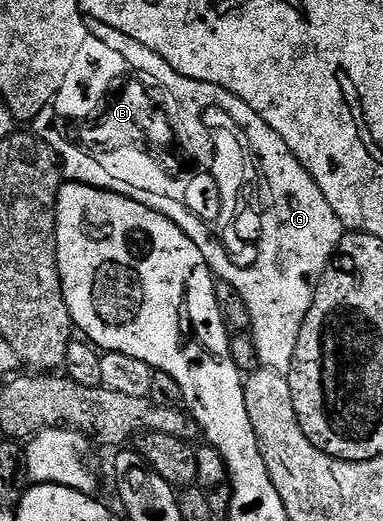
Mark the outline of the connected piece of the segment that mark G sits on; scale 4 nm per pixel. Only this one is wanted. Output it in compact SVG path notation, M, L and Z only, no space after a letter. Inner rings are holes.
M90 20L88 26L89 37L97 40L102 50L107 47L117 49L130 57L137 69L159 75L159 80L169 85L169 89L181 89L181 101L185 101L185 105L197 105L197 109L193 109L199 117L197 125L207 129L207 135L215 135L215 131L228 125L241 129L249 144L249 158L237 161L223 171L213 171L219 159L219 141L214 136L209 149L205 149L205 163L195 163L193 157L189 161L185 155L181 155L181 161L177 155L175 161L161 155L161 165L157 165L157 161L145 161L145 157L141 157L141 161L133 157L133 165L121 165L121 161L117 161L115 173L109 175L89 157L81 156L72 146L65 145L69 141L65 141L63 132L42 128L39 133L41 140L57 152L64 176L69 181L135 199L178 225L192 239L195 247L199 247L214 274L220 280L231 283L231 287L243 295L243 303L247 303L247 311L251 311L251 336L262 366L288 374L295 359L303 319L313 302L313 292L347 232L339 215L331 211L331 203L323 199L323 191L319 191L315 179L311 179L299 159L295 159L287 143L283 143L275 130L259 119L259 115L255 115L243 99L218 85L179 75L158 53L131 39L131 35L123 35L123 31L115 31L115 27L107 27L107 23ZM203 175L213 181L234 181L237 186L221 194L189 193L188 177Z

